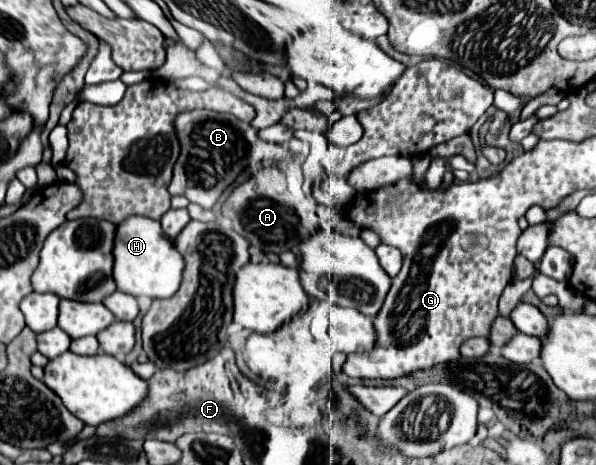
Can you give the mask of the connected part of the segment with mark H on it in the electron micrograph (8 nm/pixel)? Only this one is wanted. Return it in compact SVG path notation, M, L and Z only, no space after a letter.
M130 215L122 223L116 225L116 243L114 243L114 267L112 275L118 291L140 297L146 295L150 299L156 297L172 297L178 291L184 259L176 251L174 243L160 229L160 221Z

